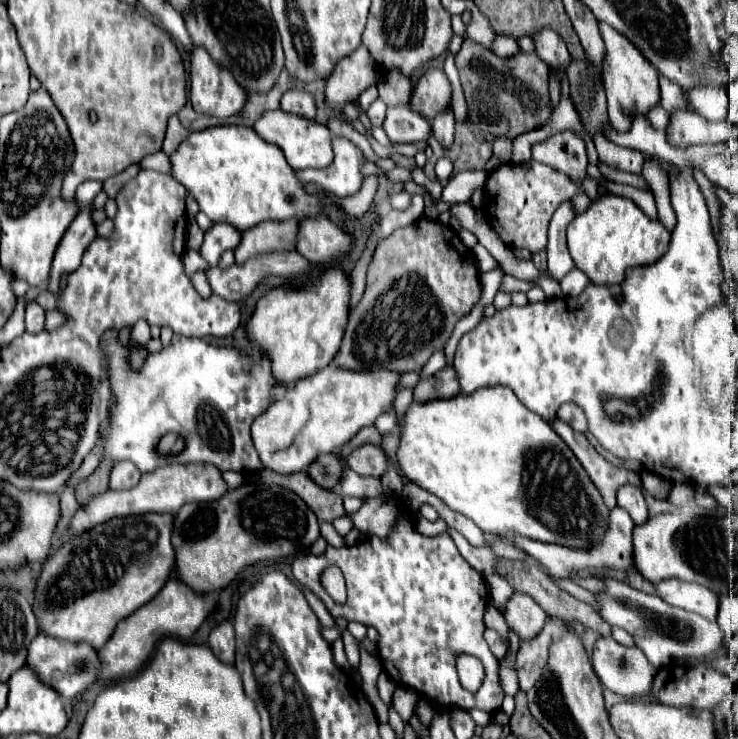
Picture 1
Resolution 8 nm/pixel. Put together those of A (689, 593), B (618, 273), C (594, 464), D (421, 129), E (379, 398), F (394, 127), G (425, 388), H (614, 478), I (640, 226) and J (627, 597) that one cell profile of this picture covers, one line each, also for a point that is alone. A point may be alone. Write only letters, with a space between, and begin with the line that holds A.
A
B I
C H
D F
E
G
J

